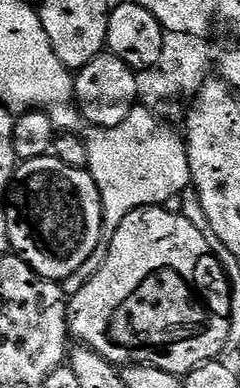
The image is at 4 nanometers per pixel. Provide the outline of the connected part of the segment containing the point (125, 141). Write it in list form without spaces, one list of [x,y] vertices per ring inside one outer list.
[[[136,106],[128,118],[120,122],[120,126],[91,127],[90,133],[85,133],[88,146],[86,168],[96,182],[102,199],[102,233],[96,242],[96,250],[88,254],[84,266],[80,266],[80,270],[72,270],[72,274],[60,282],[67,297],[76,295],[92,279],[96,270],[104,266],[112,238],[120,222],[128,218],[132,210],[165,205],[170,202],[166,200],[180,197],[186,188],[191,187],[185,139],[179,133],[177,136],[164,121],[157,120],[148,109]]]

